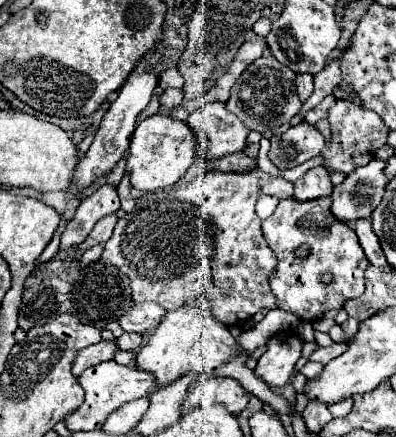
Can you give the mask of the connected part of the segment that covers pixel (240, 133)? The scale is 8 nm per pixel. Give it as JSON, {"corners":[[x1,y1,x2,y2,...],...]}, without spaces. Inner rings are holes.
{"corners":[[213,102,195,110,187,124,195,130,199,140,199,160,211,162,245,148,245,138,249,134,247,126,235,114,231,114,225,104]]}

